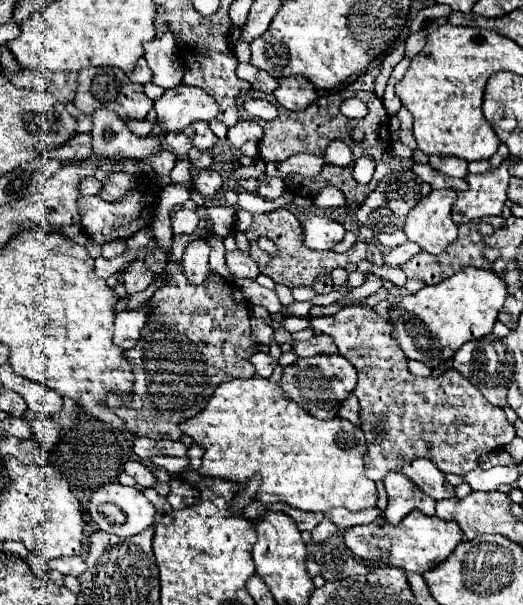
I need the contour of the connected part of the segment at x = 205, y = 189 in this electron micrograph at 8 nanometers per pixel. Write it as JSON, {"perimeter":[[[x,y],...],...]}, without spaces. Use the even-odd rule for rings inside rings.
{"perimeter":[[[205,169],[199,171],[195,177],[195,189],[203,195],[203,197],[211,197],[215,195],[223,185],[223,177],[215,171],[215,169]]]}

